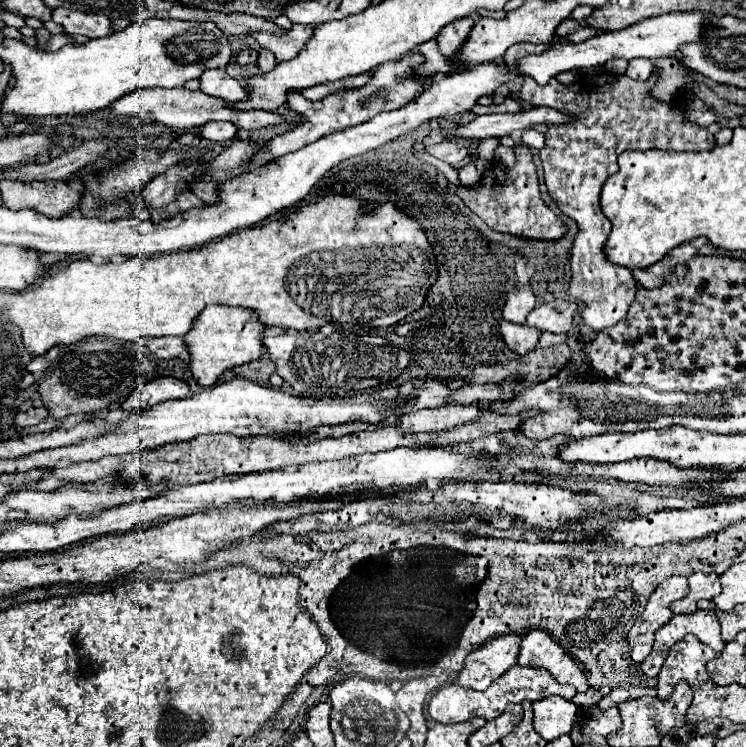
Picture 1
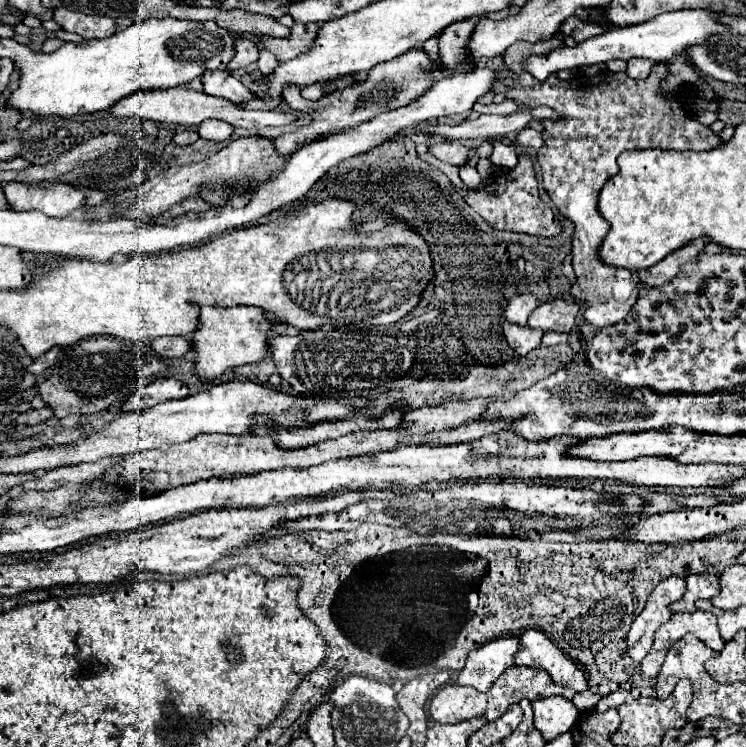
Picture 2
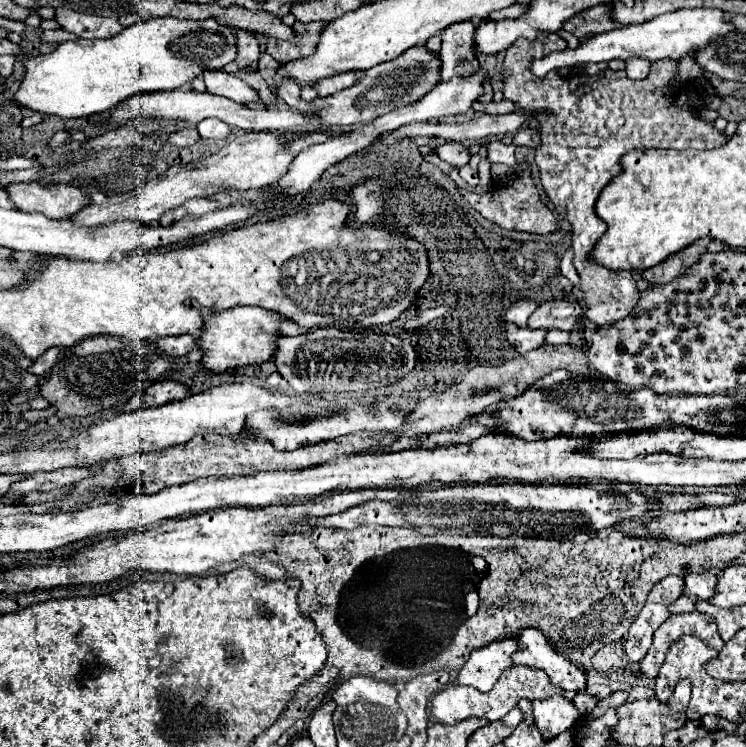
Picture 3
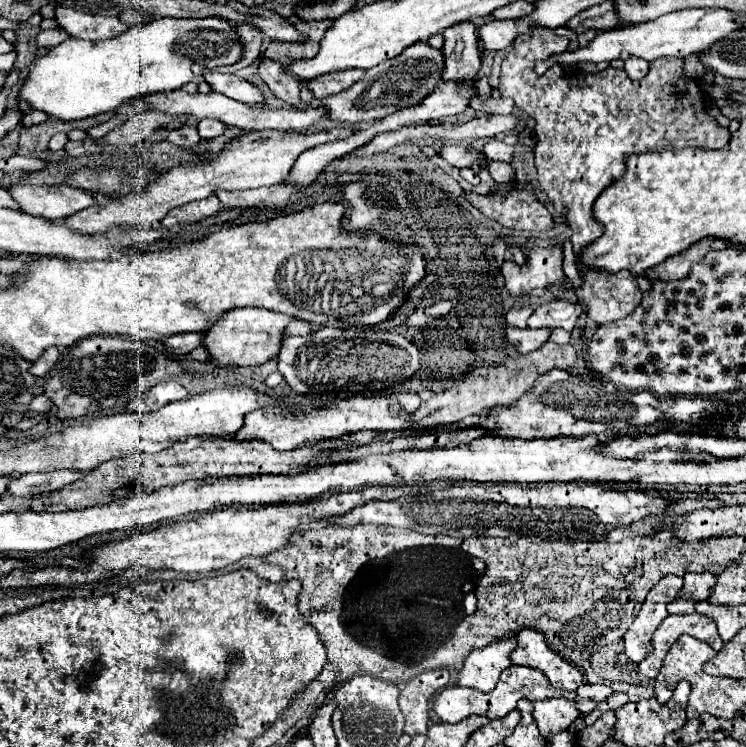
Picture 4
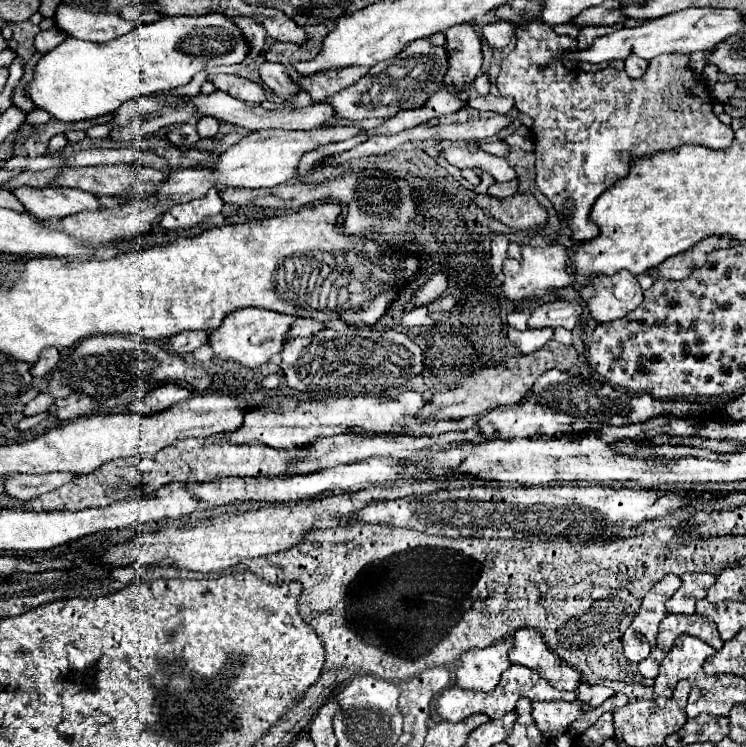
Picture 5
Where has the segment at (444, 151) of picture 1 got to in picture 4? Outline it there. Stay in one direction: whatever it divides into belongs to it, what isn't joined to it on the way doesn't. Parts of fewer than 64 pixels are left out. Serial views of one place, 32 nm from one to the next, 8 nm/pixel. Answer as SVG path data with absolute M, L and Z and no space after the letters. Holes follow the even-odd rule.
M448 144L448 146L442 146L440 152L438 152L448 164L456 166L456 168L464 168L464 166L470 166L472 162L480 160L482 162L482 154L472 150L470 146L460 146L460 144Z

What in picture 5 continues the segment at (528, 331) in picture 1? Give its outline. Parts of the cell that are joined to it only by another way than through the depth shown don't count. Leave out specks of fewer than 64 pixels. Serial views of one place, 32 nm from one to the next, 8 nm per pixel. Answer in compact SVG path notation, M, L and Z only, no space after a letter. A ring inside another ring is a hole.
M508 328L508 338L510 342L522 352L522 354L530 354L538 348L542 348L550 338L552 338L552 328L540 328L540 330L516 330L516 328Z

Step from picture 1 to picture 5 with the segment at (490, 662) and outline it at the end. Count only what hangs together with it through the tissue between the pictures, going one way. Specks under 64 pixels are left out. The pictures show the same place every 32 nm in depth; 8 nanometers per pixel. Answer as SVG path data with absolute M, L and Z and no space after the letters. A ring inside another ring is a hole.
M500 640L488 648L468 650L456 672L458 686L478 692L492 692L500 680L500 674L510 666L508 652L512 646L512 640Z

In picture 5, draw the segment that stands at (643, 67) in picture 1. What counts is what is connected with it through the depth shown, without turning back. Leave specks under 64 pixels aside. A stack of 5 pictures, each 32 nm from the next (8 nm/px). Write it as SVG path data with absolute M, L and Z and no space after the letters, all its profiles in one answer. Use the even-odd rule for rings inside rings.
M628 56L626 58L626 72L628 72L628 76L632 76L632 78L640 78L644 72L646 72L646 68L648 68L648 62L646 60L642 60L642 58L638 58L638 56Z

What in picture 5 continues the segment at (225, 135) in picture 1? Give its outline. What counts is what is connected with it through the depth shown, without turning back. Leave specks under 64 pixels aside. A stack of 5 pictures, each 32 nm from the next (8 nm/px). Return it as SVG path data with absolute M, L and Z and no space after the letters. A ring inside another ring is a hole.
M200 118L198 120L198 134L200 138L214 138L220 130L220 120L216 118Z

